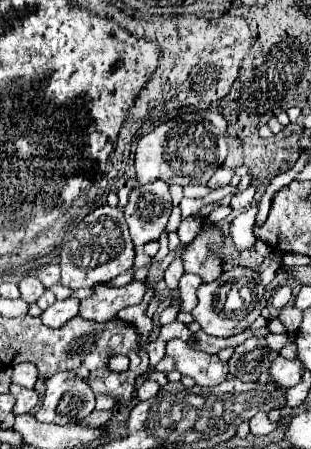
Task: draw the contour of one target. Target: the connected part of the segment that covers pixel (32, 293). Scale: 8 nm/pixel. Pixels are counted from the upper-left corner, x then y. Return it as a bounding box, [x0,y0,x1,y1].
[19,275,45,303]

